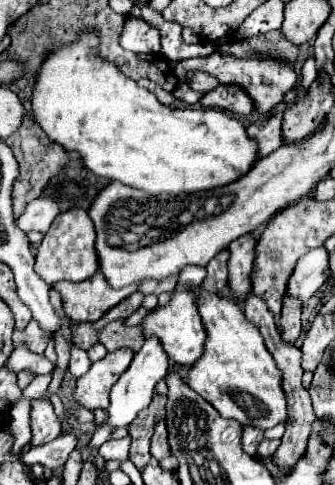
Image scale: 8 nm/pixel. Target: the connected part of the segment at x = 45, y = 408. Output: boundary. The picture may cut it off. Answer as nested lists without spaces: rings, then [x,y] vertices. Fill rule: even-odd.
[[[34,399],[30,415],[32,415],[32,439],[30,439],[30,443],[34,447],[50,443],[52,439],[56,439],[62,433],[60,419],[56,417],[50,401]]]

